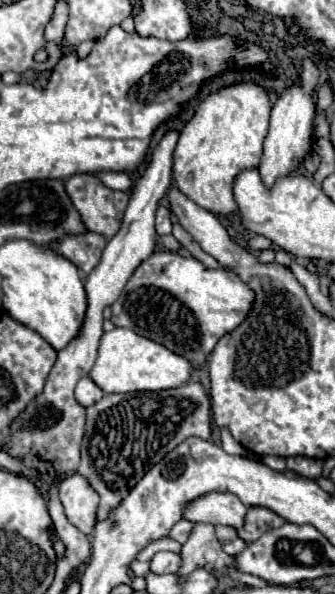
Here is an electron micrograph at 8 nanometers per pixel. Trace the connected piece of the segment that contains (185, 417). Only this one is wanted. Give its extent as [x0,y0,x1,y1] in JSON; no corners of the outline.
[78,382,212,522]

